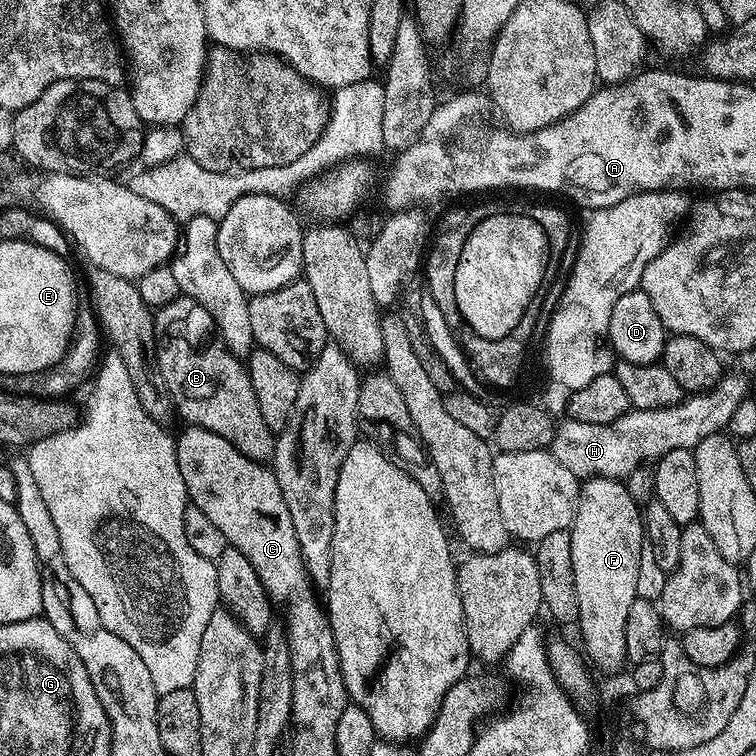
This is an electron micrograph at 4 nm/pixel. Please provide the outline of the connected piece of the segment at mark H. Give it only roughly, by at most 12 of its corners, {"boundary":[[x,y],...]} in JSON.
{"boundary":[[729,371],[672,408],[565,419],[550,451],[619,480],[724,432],[749,396]]}

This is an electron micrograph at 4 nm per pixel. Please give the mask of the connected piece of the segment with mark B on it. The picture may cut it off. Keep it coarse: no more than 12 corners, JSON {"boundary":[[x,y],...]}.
{"boundary":[[183,294],[155,309],[154,368],[185,425],[271,461],[245,361]]}

